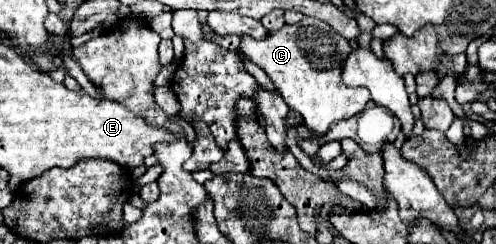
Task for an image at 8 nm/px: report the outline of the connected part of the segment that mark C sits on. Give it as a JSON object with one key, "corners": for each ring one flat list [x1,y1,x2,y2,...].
{"corners":[[304,17,300,23,284,25,264,39,240,35,240,49,252,63,266,71,286,105,298,111,304,117,304,125,316,135,328,133,330,125,340,119,358,115,370,101,366,89,352,89,342,83,342,59,350,53,350,43,320,19]]}

